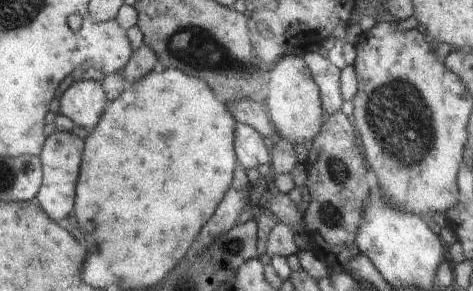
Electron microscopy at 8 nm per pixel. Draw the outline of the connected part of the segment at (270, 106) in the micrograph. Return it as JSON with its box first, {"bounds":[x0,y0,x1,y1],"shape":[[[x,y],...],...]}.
{"bounds":[264,52,323,145],"shape":[[[300,52],[284,55],[271,66],[268,91],[268,100],[264,101],[264,105],[276,129],[276,136],[286,139],[292,145],[310,145],[323,128],[323,103],[319,85]]]}

